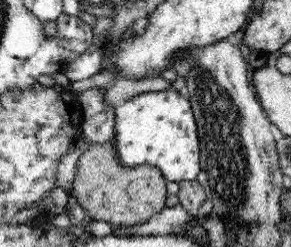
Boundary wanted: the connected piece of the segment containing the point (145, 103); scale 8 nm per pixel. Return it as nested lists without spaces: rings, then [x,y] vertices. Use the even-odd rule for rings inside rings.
[[[160,90],[144,92],[125,101],[113,109],[114,115],[114,152],[122,167],[134,168],[148,165],[156,168],[167,182],[193,181],[200,173],[200,139],[194,120],[193,111],[186,96],[177,91]]]

